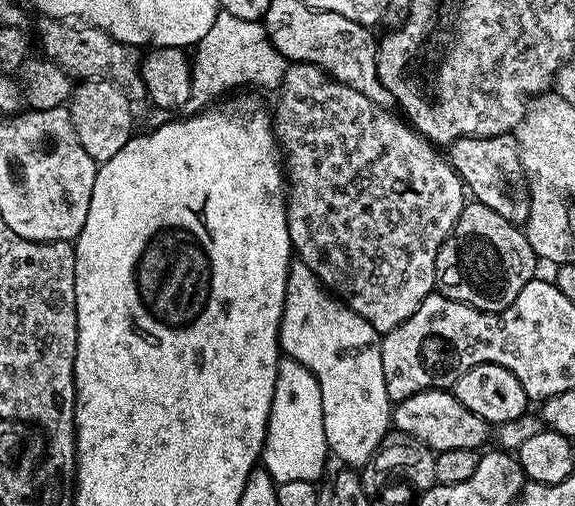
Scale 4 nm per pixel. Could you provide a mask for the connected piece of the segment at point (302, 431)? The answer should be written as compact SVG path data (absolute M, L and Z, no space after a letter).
M283 356L276 371L276 391L272 395L270 418L266 420L266 441L262 444L261 468L278 485L304 479L317 482L326 469L328 450L324 439L324 407L320 383L296 359Z

